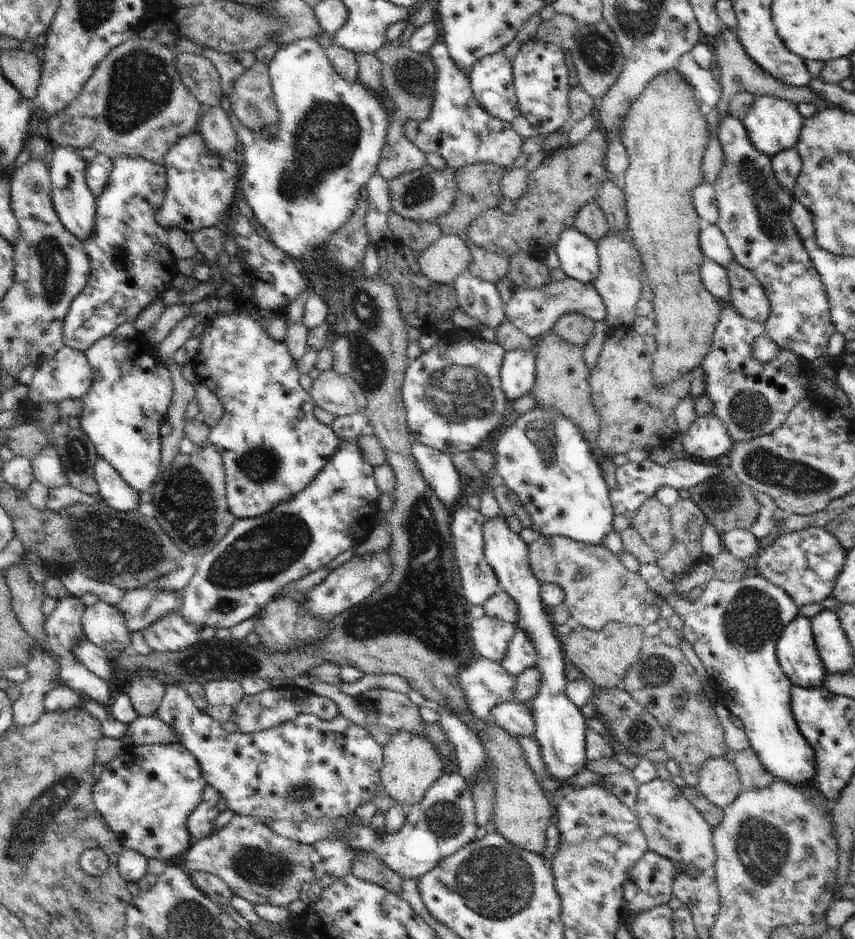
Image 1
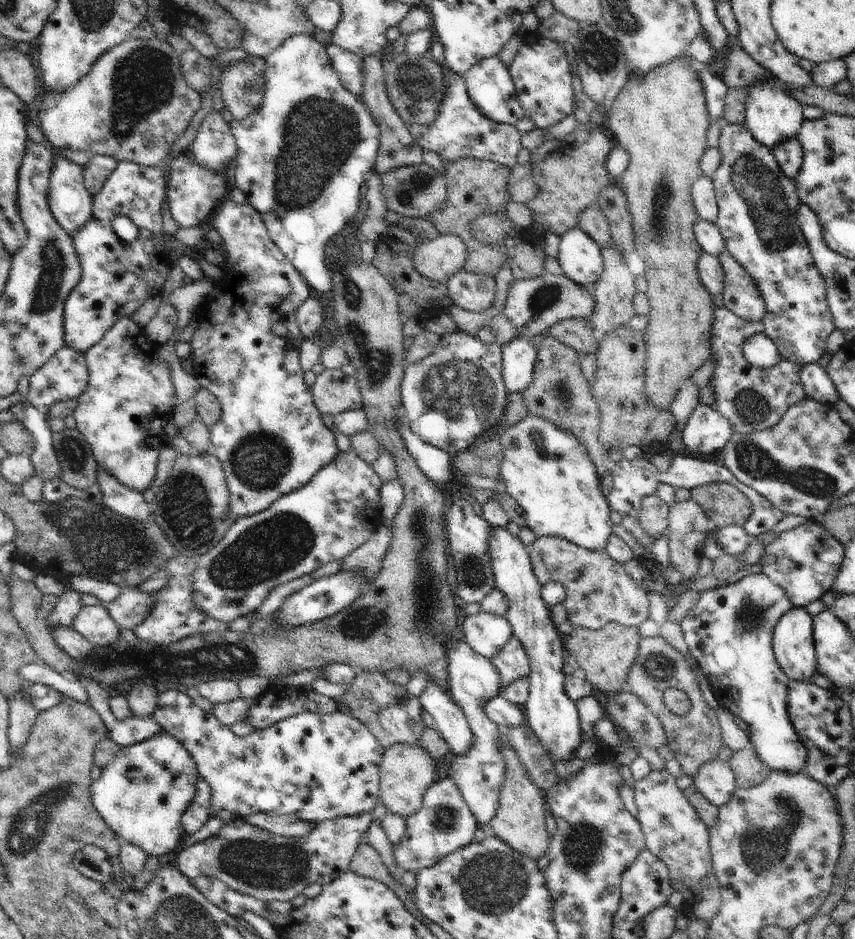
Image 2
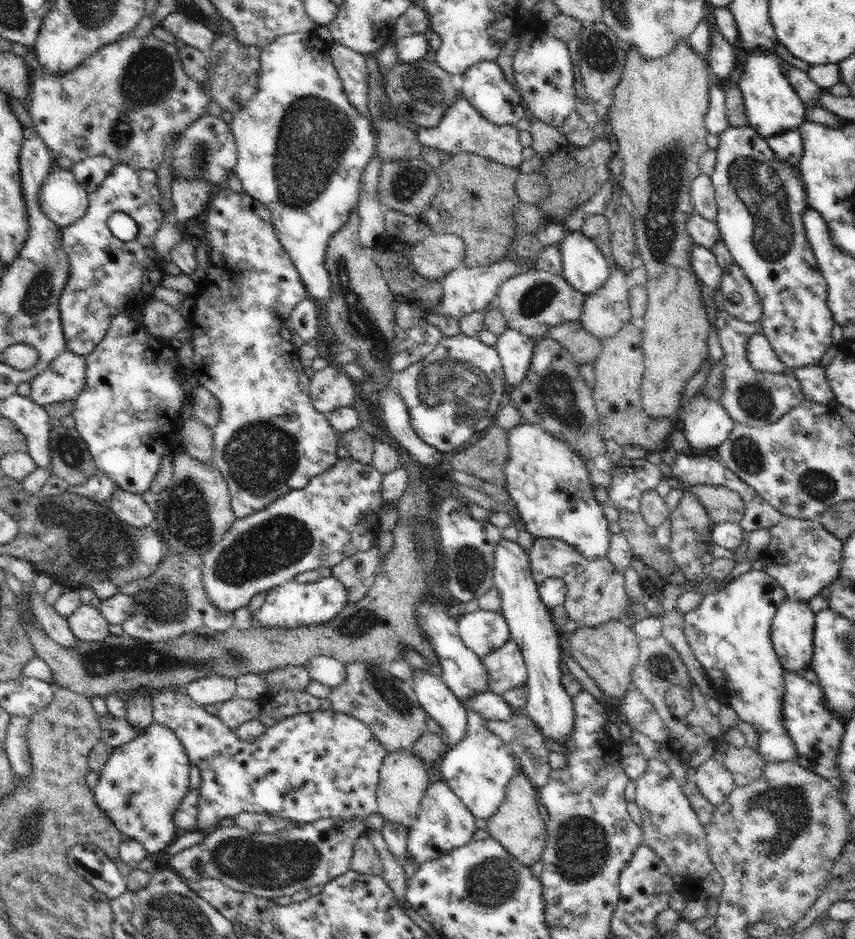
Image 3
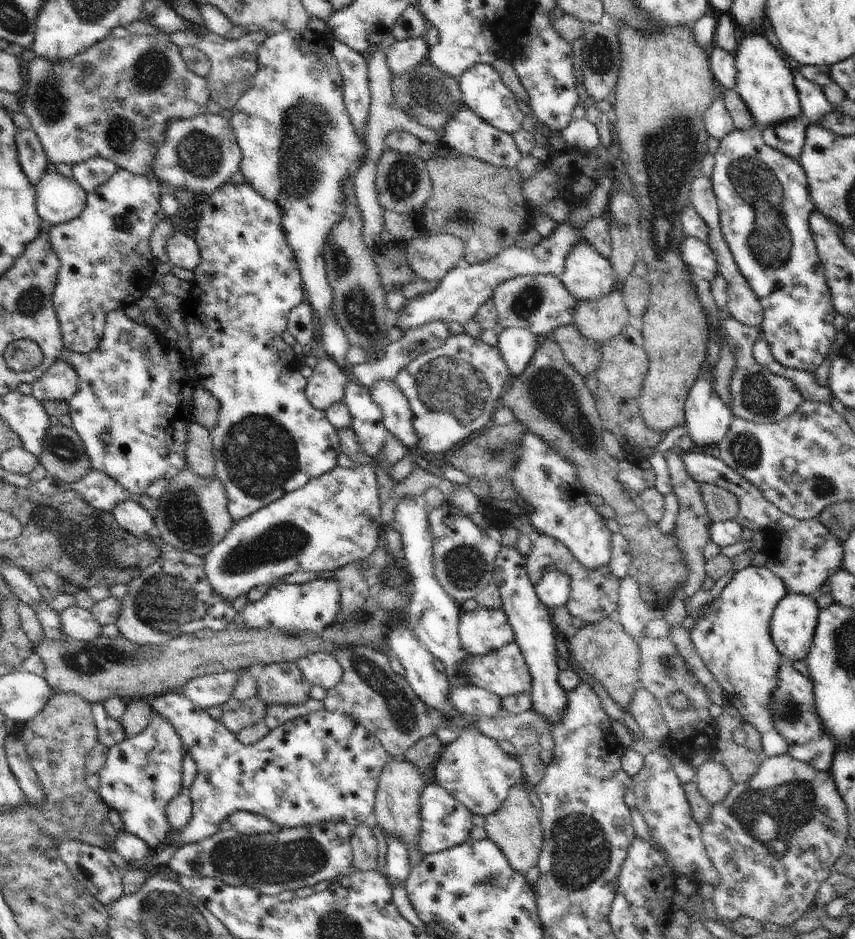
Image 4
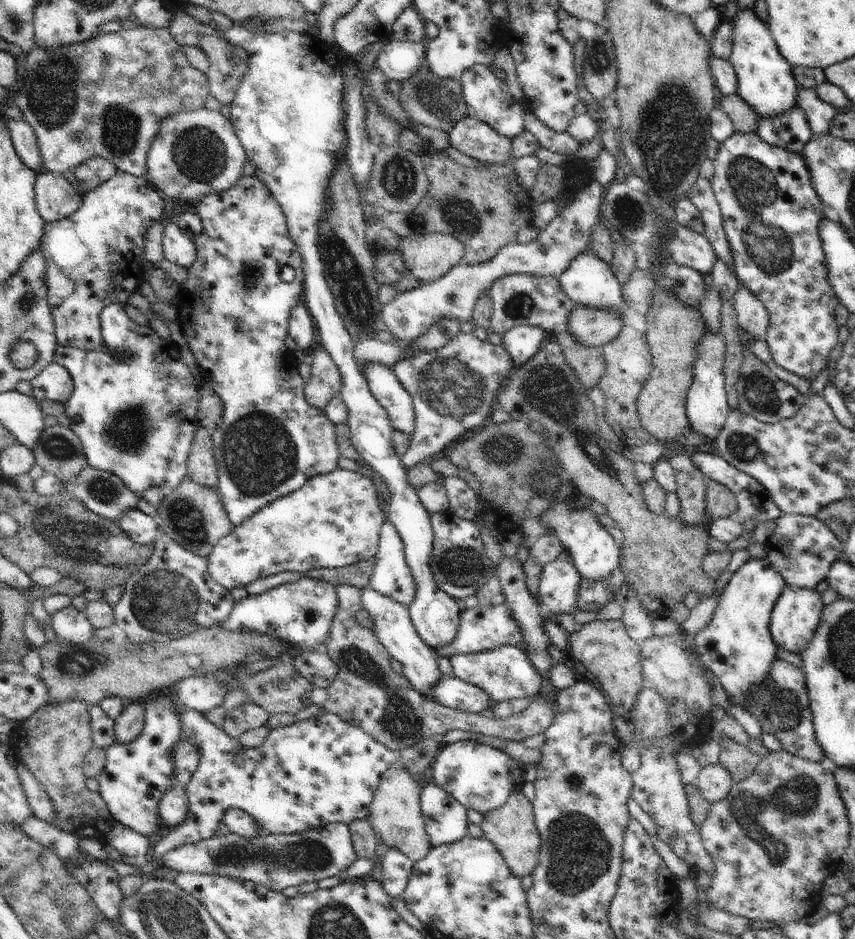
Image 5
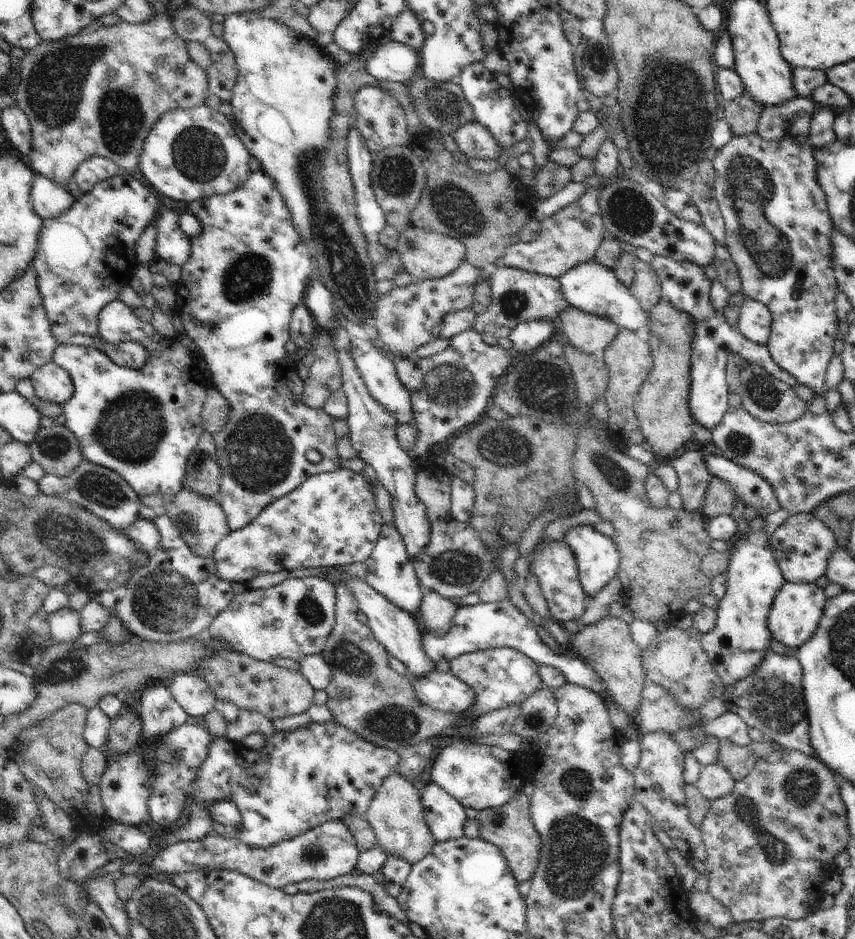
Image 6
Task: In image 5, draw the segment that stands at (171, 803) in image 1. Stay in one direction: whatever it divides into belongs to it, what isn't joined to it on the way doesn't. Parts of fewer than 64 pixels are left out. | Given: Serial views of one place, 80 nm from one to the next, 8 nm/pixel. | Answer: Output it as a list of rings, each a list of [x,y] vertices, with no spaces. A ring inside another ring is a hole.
[[[160,698],[146,706],[143,731],[132,741],[115,743],[106,751],[106,764],[97,776],[99,793],[111,812],[112,818],[138,834],[158,834],[162,824],[159,804],[173,786],[175,762],[173,748],[181,741],[179,714],[170,698]]]

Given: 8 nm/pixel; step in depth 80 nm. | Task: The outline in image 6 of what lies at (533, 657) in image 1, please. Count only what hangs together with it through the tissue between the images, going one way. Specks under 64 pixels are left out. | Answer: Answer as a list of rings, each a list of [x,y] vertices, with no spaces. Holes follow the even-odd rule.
[[[496,647],[453,658],[449,661],[449,672],[475,690],[476,702],[466,715],[470,718],[478,718],[506,705],[522,704],[538,689],[544,687],[539,673],[540,665],[519,650]]]

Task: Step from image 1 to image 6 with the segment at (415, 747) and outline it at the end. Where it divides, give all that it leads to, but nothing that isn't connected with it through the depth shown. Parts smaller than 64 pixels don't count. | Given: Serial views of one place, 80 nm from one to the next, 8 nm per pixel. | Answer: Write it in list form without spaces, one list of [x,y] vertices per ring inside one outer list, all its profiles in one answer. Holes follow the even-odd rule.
[[[393,772],[382,781],[364,817],[375,832],[377,844],[383,846],[386,854],[399,856],[412,865],[420,862],[437,843],[426,824],[420,792],[400,773]]]

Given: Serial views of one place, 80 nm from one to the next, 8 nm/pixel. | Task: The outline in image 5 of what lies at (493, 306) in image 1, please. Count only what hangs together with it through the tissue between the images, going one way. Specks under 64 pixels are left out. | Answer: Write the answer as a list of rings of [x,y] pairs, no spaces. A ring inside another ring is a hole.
[[[596,179],[588,180],[575,200],[560,211],[550,224],[539,232],[536,240],[528,244],[507,244],[492,260],[477,265],[456,265],[448,274],[420,288],[400,293],[390,303],[383,305],[381,319],[386,331],[390,331],[404,348],[415,343],[428,329],[442,319],[456,319],[460,322],[473,320],[473,310],[478,299],[490,292],[496,280],[506,275],[523,274],[530,276],[550,275],[554,278],[568,268],[572,260],[591,246],[591,230],[603,220],[600,214],[604,188]]]

